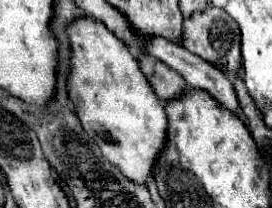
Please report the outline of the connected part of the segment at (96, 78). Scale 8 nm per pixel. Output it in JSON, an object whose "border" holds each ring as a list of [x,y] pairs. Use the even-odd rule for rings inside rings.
{"border":[[[92,18],[76,20],[70,28],[72,70],[68,94],[76,104],[78,118],[86,134],[100,146],[104,158],[114,164],[128,180],[148,186],[158,156],[166,144],[166,112],[150,82],[140,70],[138,60],[126,44],[118,40],[102,22]]]}

